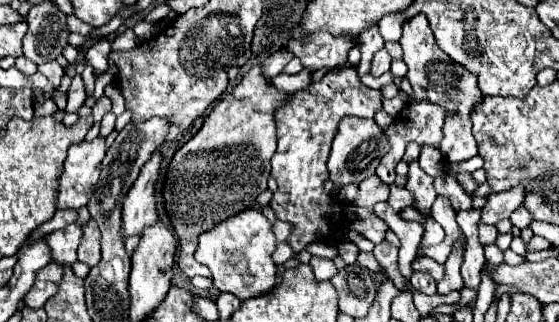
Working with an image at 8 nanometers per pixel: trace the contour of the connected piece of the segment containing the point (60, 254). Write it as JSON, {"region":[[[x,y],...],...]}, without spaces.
{"region":[[[76,223],[68,225],[66,229],[50,233],[46,237],[46,245],[50,249],[52,261],[56,261],[56,263],[74,263],[80,237],[82,237],[82,229]]]}

